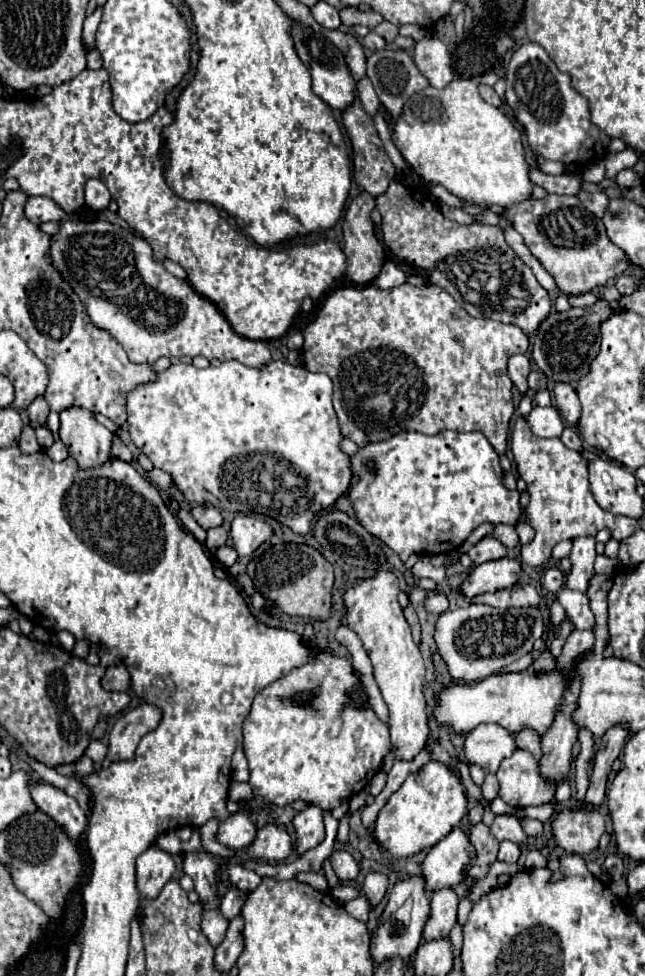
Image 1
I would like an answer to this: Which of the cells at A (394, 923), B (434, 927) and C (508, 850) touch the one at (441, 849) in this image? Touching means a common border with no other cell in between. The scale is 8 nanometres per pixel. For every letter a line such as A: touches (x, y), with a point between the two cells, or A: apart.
A: touches (425, 882)
B: touches (440, 889)
C: apart

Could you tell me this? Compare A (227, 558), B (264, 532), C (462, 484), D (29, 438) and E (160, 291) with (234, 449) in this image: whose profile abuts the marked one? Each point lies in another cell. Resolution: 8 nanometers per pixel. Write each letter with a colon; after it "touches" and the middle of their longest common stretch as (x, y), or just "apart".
A: apart
B: touches (252, 513)
C: touches (349, 468)
D: apart
E: touches (246, 365)

